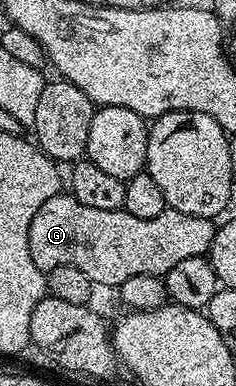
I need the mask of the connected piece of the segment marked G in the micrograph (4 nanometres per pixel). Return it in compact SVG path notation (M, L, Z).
M61 191L56 197L45 199L45 203L41 203L41 211L33 217L29 227L29 249L33 263L37 263L39 269L46 271L58 265L77 267L85 271L96 286L118 287L125 283L125 279L133 279L133 275L163 277L184 259L210 254L216 228L216 222L210 217L185 215L176 209L167 208L157 215L157 219L137 219L137 215L129 215L124 209L97 211L97 207L85 207L85 203L72 197L70 192Z

